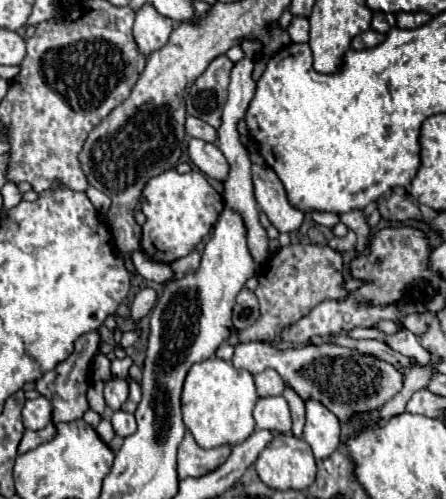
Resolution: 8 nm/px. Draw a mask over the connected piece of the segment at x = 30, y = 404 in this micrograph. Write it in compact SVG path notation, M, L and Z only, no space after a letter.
M38 396L36 400L26 400L24 410L22 410L22 422L26 428L40 430L50 422L52 406L44 396Z

